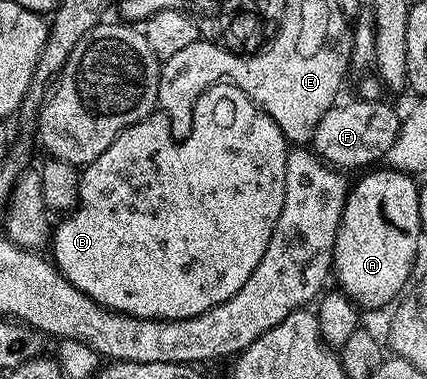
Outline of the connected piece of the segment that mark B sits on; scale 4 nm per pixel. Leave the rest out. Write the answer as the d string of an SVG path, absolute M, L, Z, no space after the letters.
M215 83L213 87L206 89L206 93L202 93L202 97L198 97L192 110L192 128L185 139L178 141L174 138L170 121L163 113L153 113L147 115L142 122L130 125L125 131L118 133L110 149L106 149L102 157L81 170L75 208L61 218L64 220L57 227L55 224L50 235L51 262L74 289L86 293L86 297L112 311L120 311L123 315L133 315L139 319L198 317L214 309L214 305L222 305L230 297L234 297L234 293L238 293L238 289L242 289L242 285L250 281L250 273L258 269L258 261L262 261L266 245L270 245L270 237L282 213L282 201L286 197L286 157L289 150L290 144L284 138L282 129L278 129L278 125L247 93L233 83Z

